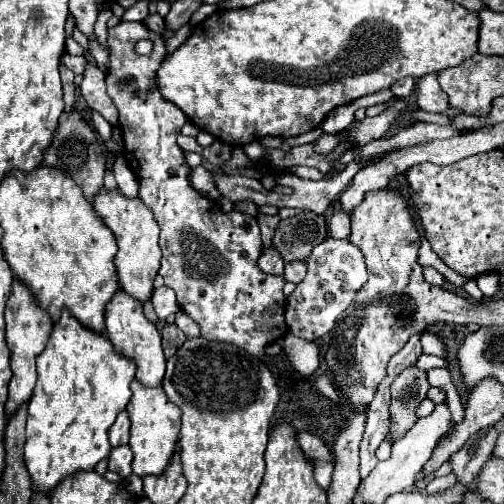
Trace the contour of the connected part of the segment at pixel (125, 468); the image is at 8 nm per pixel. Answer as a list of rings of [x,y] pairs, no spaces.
[[[129,445],[115,447],[109,455],[109,471],[119,473],[121,477],[129,477],[131,475],[131,461],[133,461],[133,453],[131,453]]]

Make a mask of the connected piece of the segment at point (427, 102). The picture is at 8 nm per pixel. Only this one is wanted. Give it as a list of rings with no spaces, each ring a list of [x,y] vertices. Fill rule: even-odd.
[[[431,73],[429,77],[419,77],[415,91],[417,91],[417,105],[425,111],[443,113],[449,107],[447,95],[439,87],[439,81],[437,81],[435,73]]]

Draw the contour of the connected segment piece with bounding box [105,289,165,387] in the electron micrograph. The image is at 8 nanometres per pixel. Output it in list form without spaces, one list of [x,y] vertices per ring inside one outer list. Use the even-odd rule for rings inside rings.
[[[119,289],[107,303],[105,323],[107,323],[105,329],[107,339],[113,343],[115,351],[135,363],[137,367],[135,379],[147,387],[161,387],[161,381],[165,377],[165,355],[161,349],[161,335],[157,327],[145,319],[143,305]]]

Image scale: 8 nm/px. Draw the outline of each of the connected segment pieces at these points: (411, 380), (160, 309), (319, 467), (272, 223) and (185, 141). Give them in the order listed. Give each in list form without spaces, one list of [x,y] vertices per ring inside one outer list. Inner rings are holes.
[[[415,365],[403,369],[395,377],[395,381],[391,383],[391,395],[393,395],[391,407],[389,407],[391,429],[387,437],[399,439],[403,437],[403,433],[407,433],[413,427],[413,423],[417,421],[415,409],[425,399],[427,389],[429,389],[427,373]]]
[[[165,285],[159,287],[159,289],[155,289],[151,301],[153,301],[153,309],[159,315],[159,319],[167,319],[169,315],[177,313],[177,309],[179,309],[177,299],[175,299],[175,291],[169,289],[169,287],[165,287]]]
[[[309,459],[313,465],[313,477],[315,481],[323,487],[329,489],[331,485],[331,473],[333,473],[333,463],[331,461],[319,461],[319,459]]]
[[[257,215],[257,223],[259,223],[259,229],[261,229],[261,239],[263,239],[263,247],[269,247],[271,245],[271,237],[273,237],[273,231],[279,223],[279,215],[271,217],[271,215]]]
[[[179,135],[177,137],[177,143],[179,143],[179,147],[185,151],[185,153],[189,153],[189,151],[195,151],[195,153],[203,153],[203,147],[199,147],[197,145],[197,141],[195,141],[195,137],[185,137],[185,135]]]

